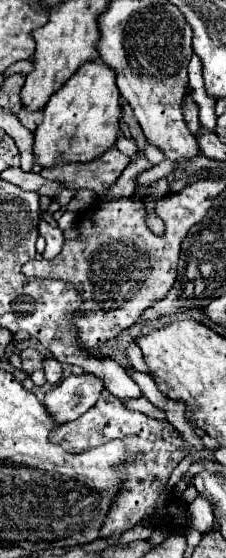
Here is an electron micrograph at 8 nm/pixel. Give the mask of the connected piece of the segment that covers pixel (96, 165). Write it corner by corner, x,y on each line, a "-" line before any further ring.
118,148
106,150
102,156
90,162
58,162
54,168
42,168
40,174
48,180
64,184
65,188
78,190
86,188
101,190
104,198
108,188
116,182
124,169
130,163
130,158
122,154

